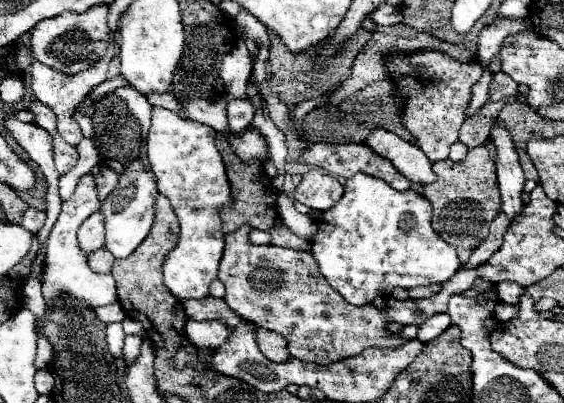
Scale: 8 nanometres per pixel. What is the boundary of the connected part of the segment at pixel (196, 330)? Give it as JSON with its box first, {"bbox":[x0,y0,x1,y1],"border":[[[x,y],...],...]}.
{"bbox":[185,319,230,349],"border":[[[189,319],[185,325],[187,338],[198,348],[216,349],[225,344],[225,340],[230,336],[227,324],[217,320],[196,321]]]}

